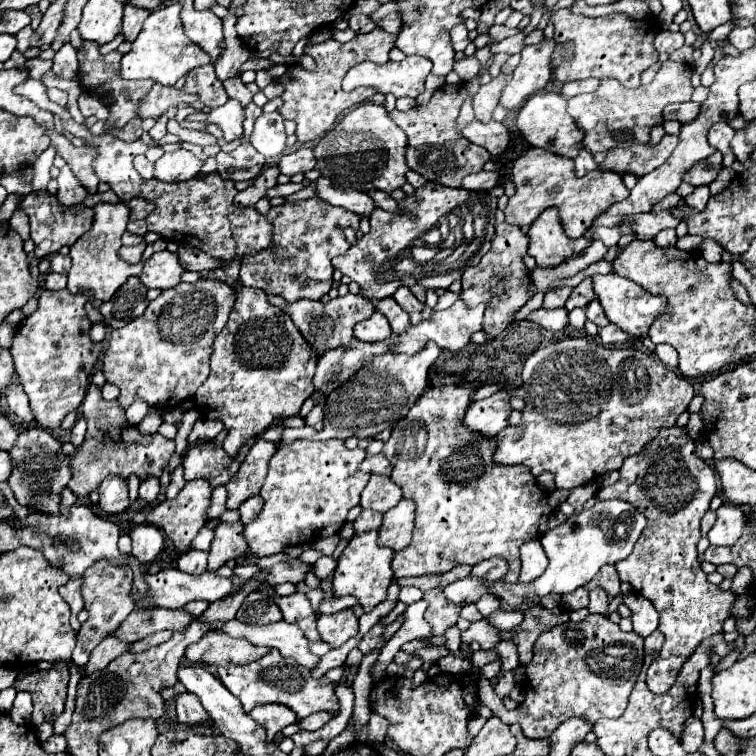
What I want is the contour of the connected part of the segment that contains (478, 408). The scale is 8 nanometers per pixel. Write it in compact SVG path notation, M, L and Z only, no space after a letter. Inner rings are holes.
M498 391L488 399L472 403L464 415L464 425L470 431L480 433L482 437L484 435L494 437L498 431L504 429L504 425L508 425L510 417L508 399L510 395L506 391Z

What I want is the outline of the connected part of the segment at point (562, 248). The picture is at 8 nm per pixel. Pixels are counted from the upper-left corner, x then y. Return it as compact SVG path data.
M546 209L528 229L528 237L530 237L528 255L536 259L538 267L560 265L560 261L580 255L592 243L592 239L586 237L568 239L558 221L556 209Z

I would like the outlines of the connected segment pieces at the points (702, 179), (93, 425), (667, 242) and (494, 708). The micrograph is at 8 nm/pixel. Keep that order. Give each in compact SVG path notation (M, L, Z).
M716 151L710 157L706 157L704 161L696 163L692 169L688 169L688 173L684 173L684 181L692 183L694 187L708 185L716 179L720 169L722 169L722 155Z
M96 385L88 387L88 393L82 401L82 415L88 419L88 433L82 447L76 451L76 457L70 457L74 477L68 483L68 489L72 493L76 493L78 497L88 497L108 475L120 475L124 479L128 479L130 473L136 473L140 479L148 475L162 475L162 467L174 453L174 441L158 433L140 435L138 429L126 421L124 411L118 407L118 401L104 401Z
M662 229L652 241L658 245L658 247L672 247L676 245L676 231L674 229Z
M588 615L580 623L564 623L556 625L556 629L550 629L548 633L542 633L536 639L534 645L534 659L526 665L526 699L514 710L507 710L502 699L494 692L490 680L480 677L478 679L478 697L486 703L494 716L500 717L506 725L518 723L526 737L530 739L544 739L552 735L558 725L570 717L586 717L588 721L596 723L602 717L620 717L628 705L630 691L636 683L636 677L642 669L644 661L644 639L638 637L634 631L624 633L616 623L612 623L608 617L602 615Z

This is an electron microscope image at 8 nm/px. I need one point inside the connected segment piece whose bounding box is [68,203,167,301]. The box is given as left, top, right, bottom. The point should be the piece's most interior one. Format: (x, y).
(95, 263)

